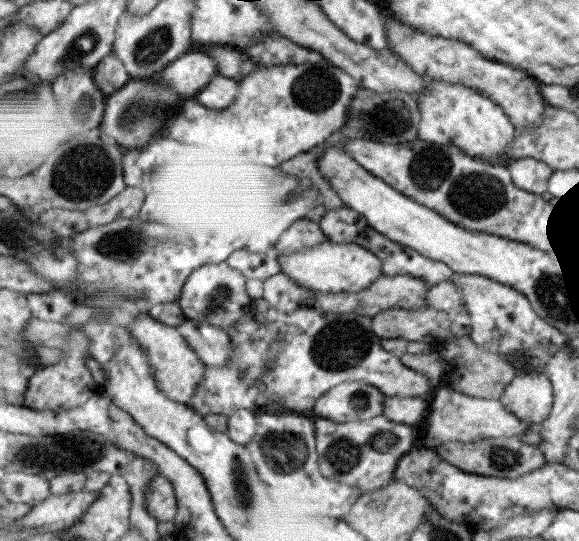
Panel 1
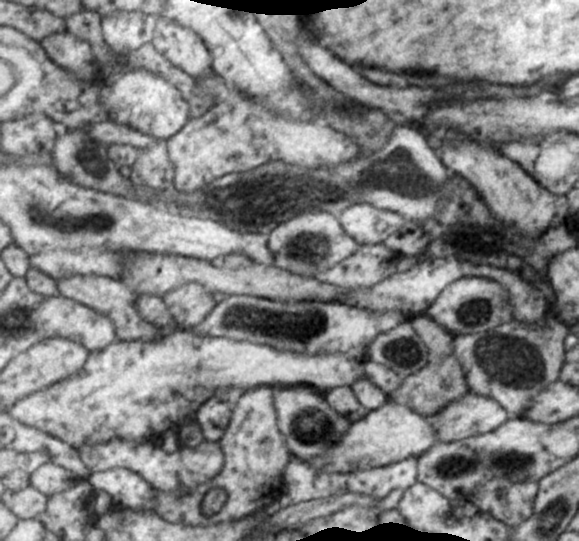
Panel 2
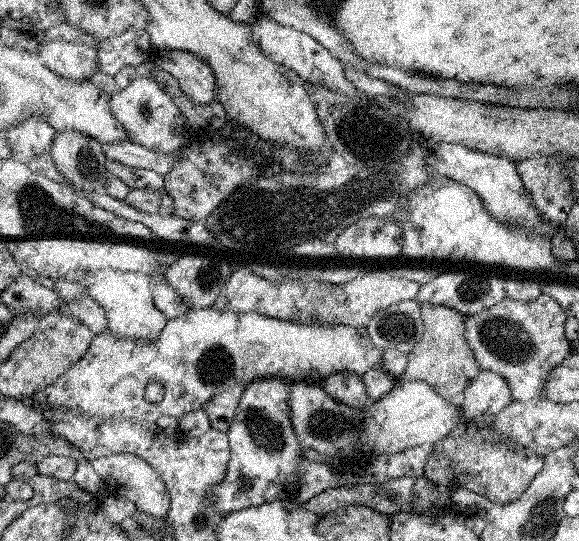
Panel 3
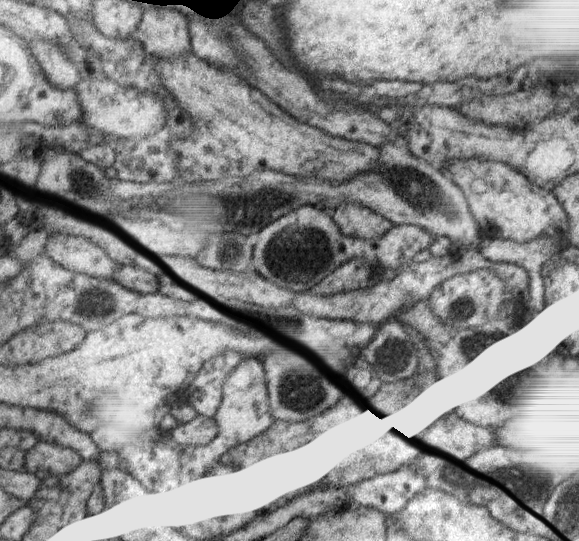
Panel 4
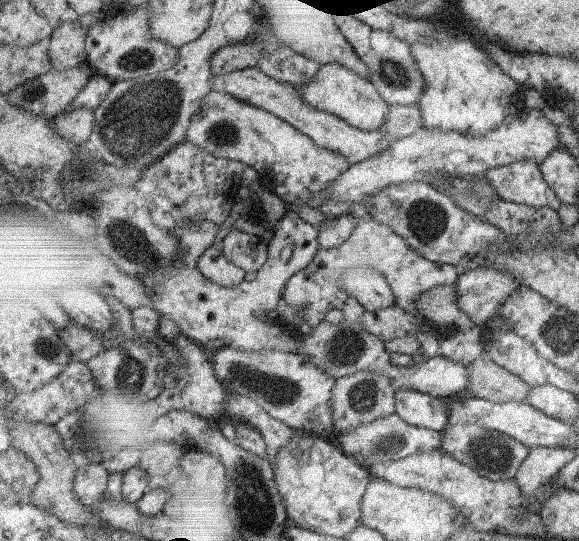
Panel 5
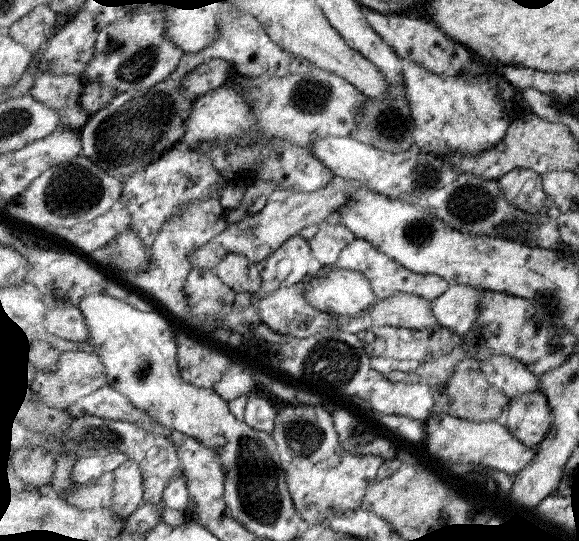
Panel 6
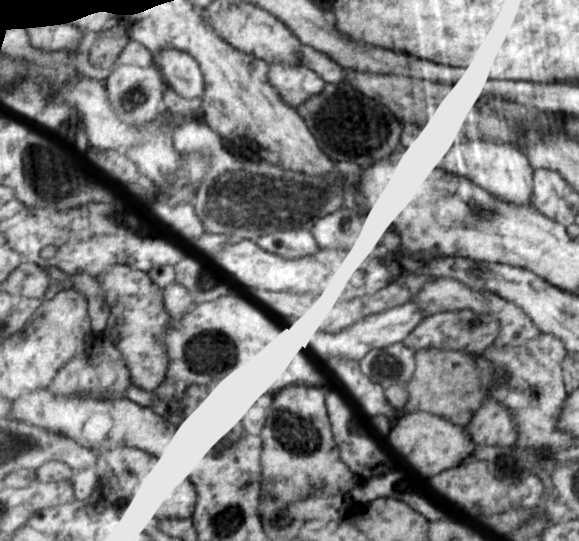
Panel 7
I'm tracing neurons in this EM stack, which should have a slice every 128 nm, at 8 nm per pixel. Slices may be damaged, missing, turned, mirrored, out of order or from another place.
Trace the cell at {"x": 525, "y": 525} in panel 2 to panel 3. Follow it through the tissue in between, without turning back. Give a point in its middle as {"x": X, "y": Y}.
{"x": 530, "y": 524}

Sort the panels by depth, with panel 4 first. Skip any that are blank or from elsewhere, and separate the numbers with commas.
4, 2, 3, 7, 1, 6, 5

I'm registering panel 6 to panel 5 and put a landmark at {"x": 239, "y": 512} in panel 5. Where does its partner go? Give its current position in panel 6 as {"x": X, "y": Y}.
{"x": 246, "y": 500}

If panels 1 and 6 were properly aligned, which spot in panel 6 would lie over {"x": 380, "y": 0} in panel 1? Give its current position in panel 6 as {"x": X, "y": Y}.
{"x": 378, "y": 4}

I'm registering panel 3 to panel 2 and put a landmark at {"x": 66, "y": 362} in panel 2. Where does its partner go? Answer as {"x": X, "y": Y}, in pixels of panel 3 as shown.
{"x": 66, "y": 351}

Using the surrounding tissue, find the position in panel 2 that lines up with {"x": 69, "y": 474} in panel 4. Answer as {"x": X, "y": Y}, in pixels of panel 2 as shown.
{"x": 68, "y": 493}

